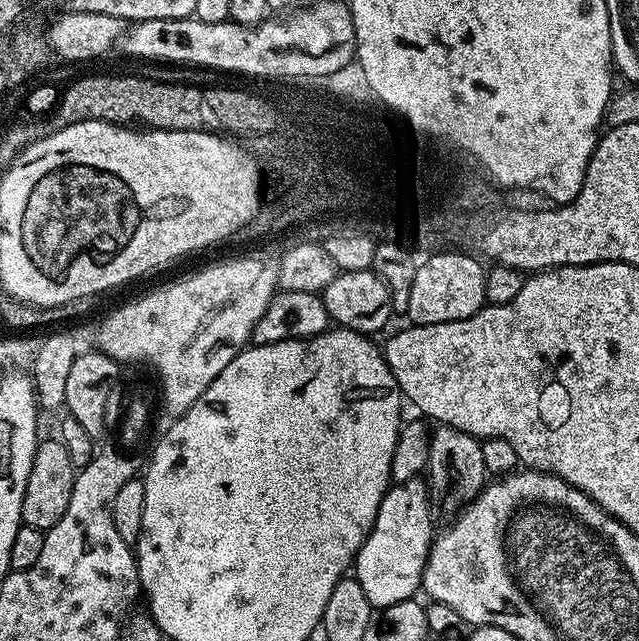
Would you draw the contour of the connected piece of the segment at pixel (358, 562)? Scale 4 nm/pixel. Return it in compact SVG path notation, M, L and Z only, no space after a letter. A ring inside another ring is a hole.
M420 478L389 487L388 493L382 498L382 506L378 506L378 518L374 518L374 526L366 542L362 542L358 550L354 561L354 578L362 586L373 609L383 610L394 606L394 602L413 599L421 591L424 583L424 567L434 539L432 512L428 509L427 487L429 488L429 485Z

